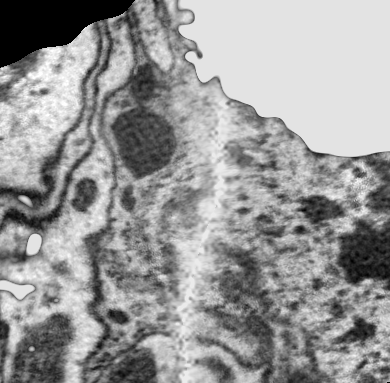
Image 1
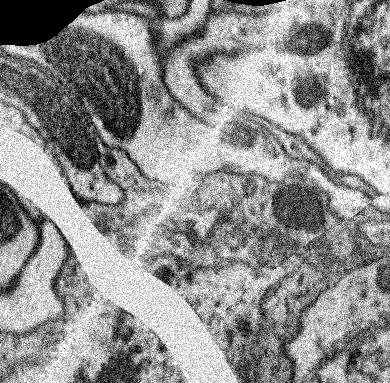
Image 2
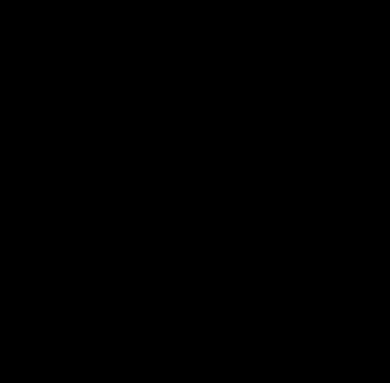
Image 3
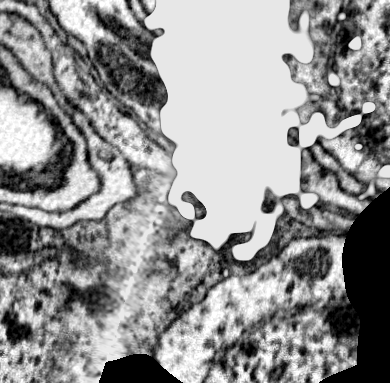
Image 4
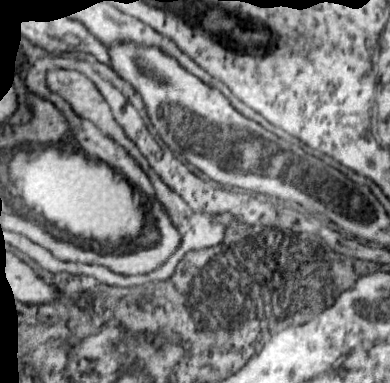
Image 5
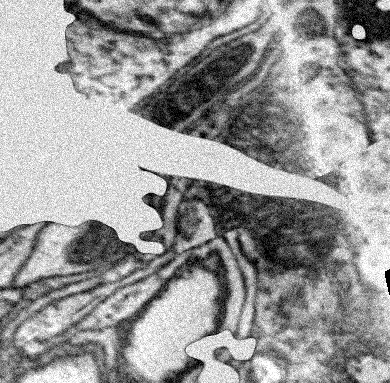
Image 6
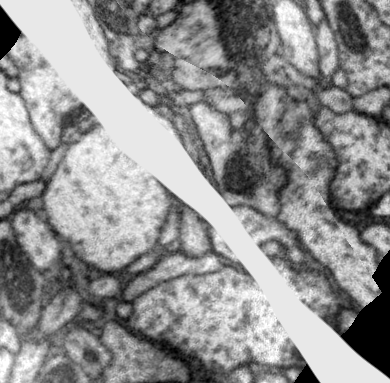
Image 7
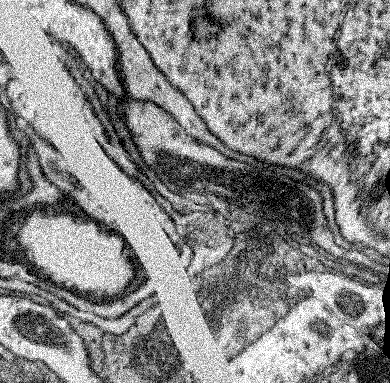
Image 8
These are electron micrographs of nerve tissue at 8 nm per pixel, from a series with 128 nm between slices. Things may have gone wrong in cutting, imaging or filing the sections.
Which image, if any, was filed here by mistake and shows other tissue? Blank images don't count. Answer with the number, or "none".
7

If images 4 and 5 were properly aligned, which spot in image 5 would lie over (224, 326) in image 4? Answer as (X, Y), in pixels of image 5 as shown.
(287, 374)

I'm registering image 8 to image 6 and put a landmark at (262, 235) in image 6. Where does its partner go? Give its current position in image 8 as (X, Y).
(145, 318)

